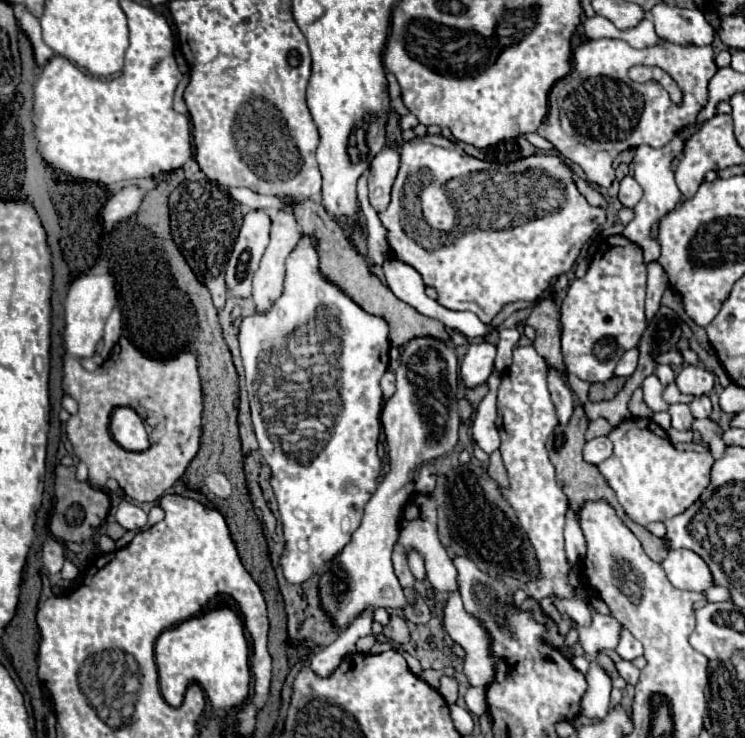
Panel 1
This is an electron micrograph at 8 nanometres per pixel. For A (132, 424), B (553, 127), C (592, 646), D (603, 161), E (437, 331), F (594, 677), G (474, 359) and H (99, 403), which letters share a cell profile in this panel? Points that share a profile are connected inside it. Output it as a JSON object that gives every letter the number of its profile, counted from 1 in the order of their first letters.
{"A":1,"B":2,"C":3,"D":2,"E":4,"F":5,"G":6,"H":7}

